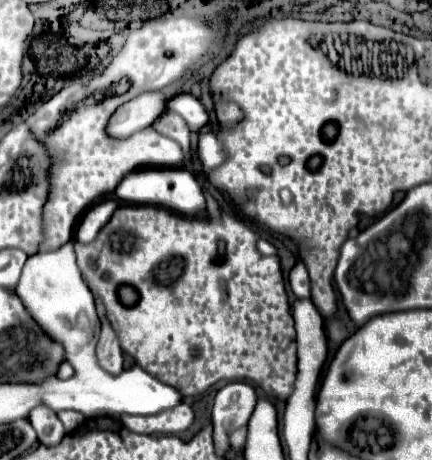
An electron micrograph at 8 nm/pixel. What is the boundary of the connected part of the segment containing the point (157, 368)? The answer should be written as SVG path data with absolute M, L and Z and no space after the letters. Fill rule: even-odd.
M120 206L116 208L116 212L112 214L110 222L98 232L96 240L90 244L82 244L82 242L74 242L74 252L78 258L78 268L88 284L88 288L92 290L92 294L96 294L104 306L106 306L106 318L112 326L112 330L116 332L118 340L120 340L120 348L122 352L130 354L134 358L134 362L144 368L148 374L152 374L154 378L158 378L160 382L166 382L174 388L178 388L184 396L196 396L202 394L204 390L208 390L212 384L216 384L218 380L250 380L254 384L260 384L260 388L276 400L288 400L290 392L294 390L294 380L296 380L296 330L294 328L294 320L290 314L290 304L288 304L288 296L286 296L286 288L284 288L284 278L280 272L280 262L276 256L260 256L256 250L256 240L258 236L244 226L242 222L238 222L236 218L228 216L228 224L222 220L212 220L212 218L182 218L174 212L168 212L164 208L156 208L156 206ZM224 240L228 242L228 248L224 250L224 254L220 252L218 242ZM120 284L128 284L132 288L136 288L138 292L138 302L134 306L124 306L118 300L118 286Z

